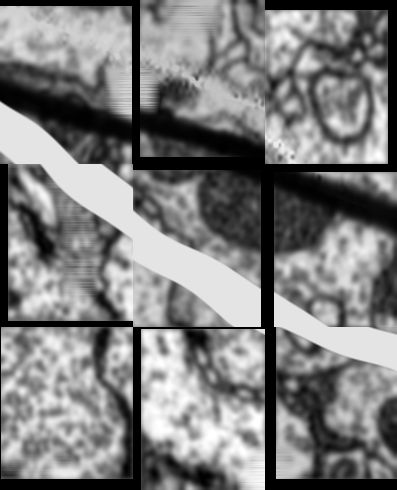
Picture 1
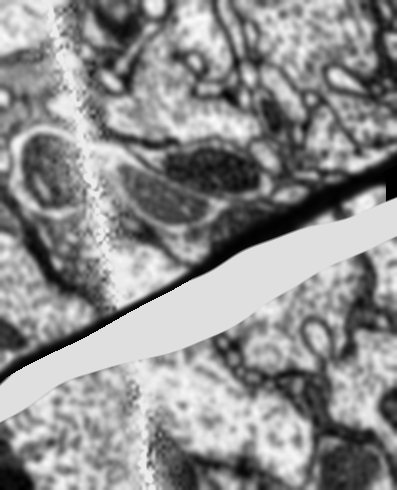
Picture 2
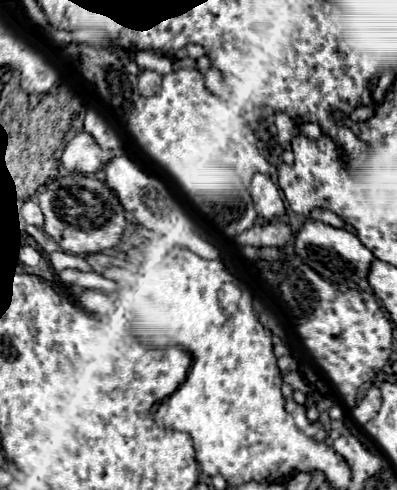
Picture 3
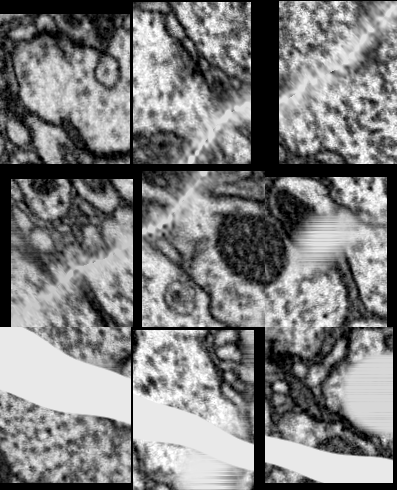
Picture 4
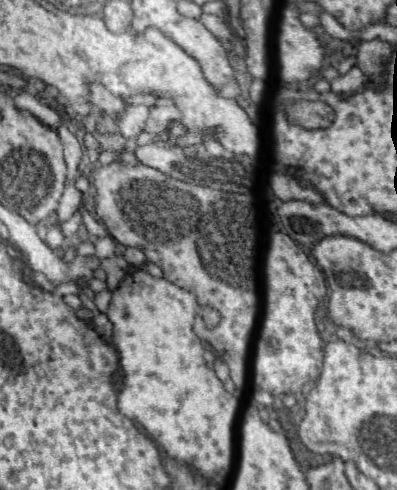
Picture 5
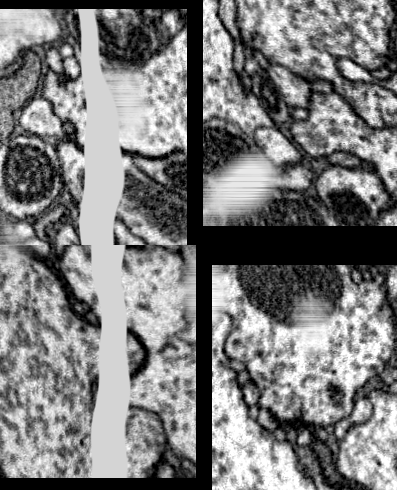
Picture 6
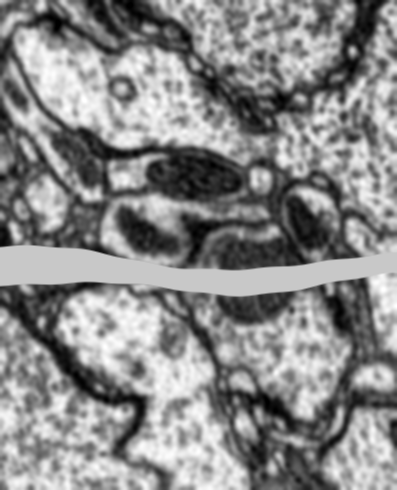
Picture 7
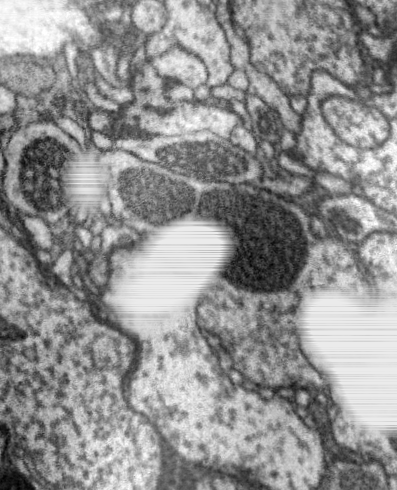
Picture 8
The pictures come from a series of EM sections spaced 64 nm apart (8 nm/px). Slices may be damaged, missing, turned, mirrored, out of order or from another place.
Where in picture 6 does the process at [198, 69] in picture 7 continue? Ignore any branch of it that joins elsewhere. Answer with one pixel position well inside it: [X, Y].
[227, 12]

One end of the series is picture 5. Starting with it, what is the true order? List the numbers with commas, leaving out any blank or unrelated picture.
5, 1, 8, 2, 6, 3, 4, 7

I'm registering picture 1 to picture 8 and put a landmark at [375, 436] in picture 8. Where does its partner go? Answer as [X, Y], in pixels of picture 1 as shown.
[363, 421]

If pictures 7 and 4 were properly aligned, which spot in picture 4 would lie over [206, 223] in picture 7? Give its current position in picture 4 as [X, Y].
[208, 206]

